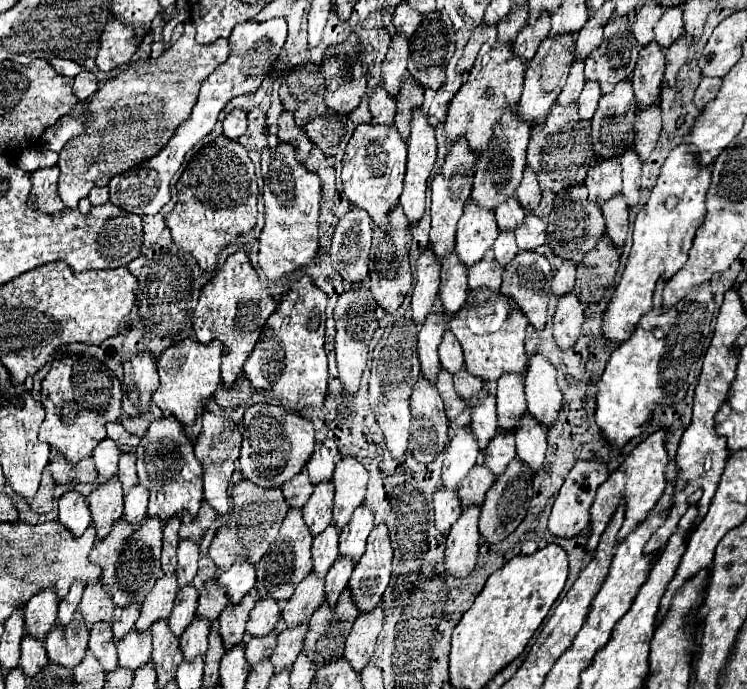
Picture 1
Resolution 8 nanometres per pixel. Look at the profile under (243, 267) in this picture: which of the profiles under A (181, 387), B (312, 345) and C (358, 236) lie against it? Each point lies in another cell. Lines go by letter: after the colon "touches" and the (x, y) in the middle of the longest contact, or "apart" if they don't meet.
A: touches (221, 352)
B: touches (258, 338)
C: apart

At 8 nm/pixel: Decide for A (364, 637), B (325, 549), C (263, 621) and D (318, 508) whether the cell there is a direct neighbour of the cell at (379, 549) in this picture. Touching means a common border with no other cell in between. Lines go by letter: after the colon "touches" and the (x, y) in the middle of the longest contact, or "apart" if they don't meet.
A: touches (372, 608)
B: apart
C: apart
D: apart

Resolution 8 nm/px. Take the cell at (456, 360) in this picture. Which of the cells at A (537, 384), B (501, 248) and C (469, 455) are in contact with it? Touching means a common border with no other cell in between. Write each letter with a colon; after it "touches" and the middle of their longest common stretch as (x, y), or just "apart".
A: apart
B: apart
C: apart

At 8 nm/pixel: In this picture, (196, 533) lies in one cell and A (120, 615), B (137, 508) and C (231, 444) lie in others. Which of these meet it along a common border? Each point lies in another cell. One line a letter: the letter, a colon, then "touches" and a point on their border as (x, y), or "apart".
A: apart
B: apart
C: touches (212, 507)

